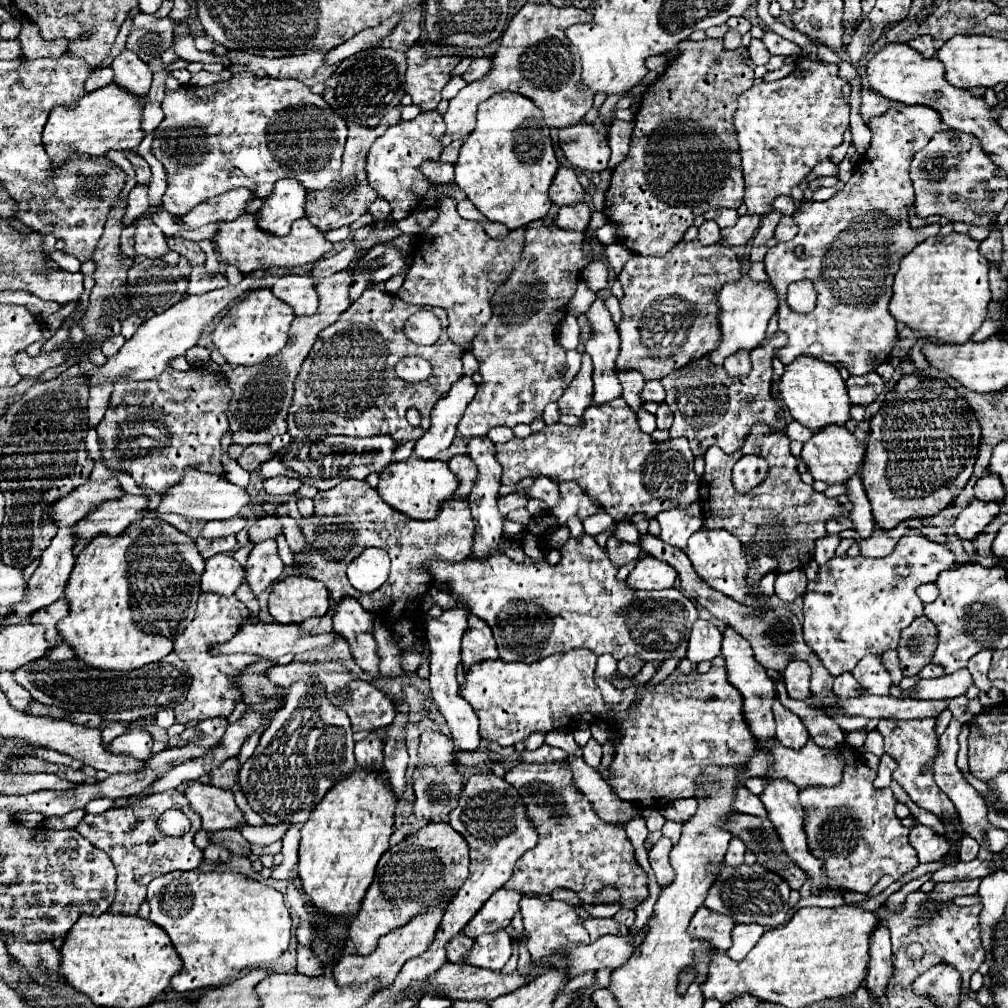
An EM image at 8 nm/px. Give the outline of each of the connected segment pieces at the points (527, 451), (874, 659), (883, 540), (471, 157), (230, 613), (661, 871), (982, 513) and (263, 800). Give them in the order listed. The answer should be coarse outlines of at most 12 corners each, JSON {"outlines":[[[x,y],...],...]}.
{"outlines":[[[621,397],[495,445],[503,485],[577,481],[615,521],[699,499],[689,441]],[[879,655],[863,657],[853,677],[867,695],[893,685]],[[905,523],[891,531],[875,531],[857,537],[863,557],[887,557],[909,531]],[[479,105],[455,183],[515,231],[547,215],[557,169],[541,111]],[[201,593],[175,641],[193,675],[177,723],[229,717],[237,673],[259,657],[213,655],[249,617],[235,595]],[[661,837],[649,851],[649,863],[661,887],[673,879],[671,839]],[[975,499],[955,521],[959,539],[975,541],[999,515],[999,503]],[[297,681],[239,771],[269,825],[303,825],[357,765],[345,711]]]}

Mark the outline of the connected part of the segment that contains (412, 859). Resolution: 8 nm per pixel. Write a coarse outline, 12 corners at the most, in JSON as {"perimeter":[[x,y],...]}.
{"perimeter":[[427,823],[387,849],[349,925],[357,953],[409,923],[445,885],[469,847]]}

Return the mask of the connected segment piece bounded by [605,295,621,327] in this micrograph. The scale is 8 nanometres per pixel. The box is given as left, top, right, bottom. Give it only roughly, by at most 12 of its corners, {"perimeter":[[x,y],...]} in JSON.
{"perimeter":[[613,295],[605,301],[615,327],[621,321],[621,305]]}

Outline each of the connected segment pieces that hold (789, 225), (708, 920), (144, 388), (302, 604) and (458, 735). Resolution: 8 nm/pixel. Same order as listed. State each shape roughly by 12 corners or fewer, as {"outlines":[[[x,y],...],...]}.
{"outlines":[[[783,217],[775,229],[777,241],[791,241],[797,235],[793,217]],[[701,907],[689,933],[719,951],[731,947],[733,917]],[[221,373],[117,381],[101,451],[163,451],[163,493],[185,467],[223,473],[233,391]],[[291,575],[269,593],[277,623],[329,611],[327,587]],[[469,607],[425,617],[433,701],[455,749],[475,751],[481,735],[459,697],[457,665]]]}

